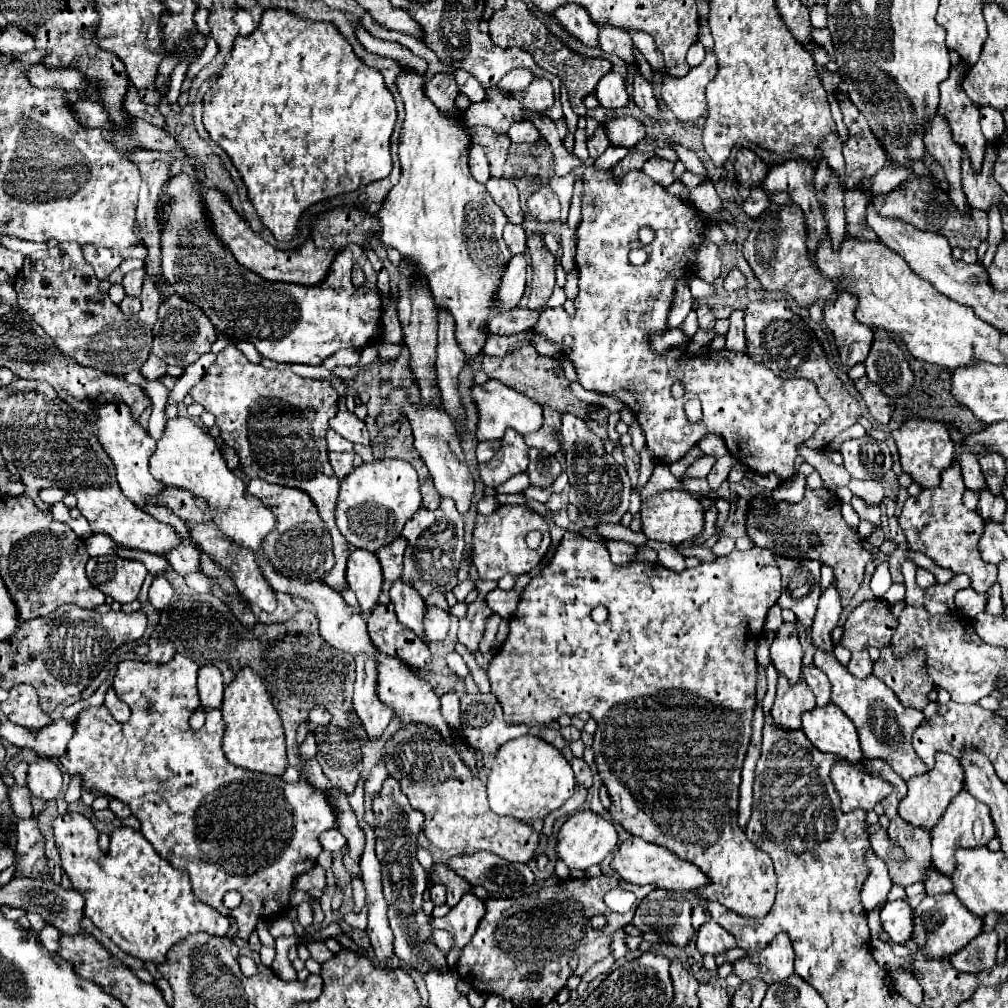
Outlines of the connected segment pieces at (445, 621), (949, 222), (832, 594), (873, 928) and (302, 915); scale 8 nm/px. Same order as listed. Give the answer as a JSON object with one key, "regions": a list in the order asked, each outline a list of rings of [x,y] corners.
{"regions":[[[[428,607],[424,615],[424,627],[428,641],[440,641],[446,639],[450,625],[450,615],[440,607]]],[[[916,177],[914,181],[904,183],[900,189],[888,195],[874,195],[874,207],[884,217],[894,217],[912,223],[916,229],[932,231],[944,235],[950,241],[950,247],[960,249],[978,249],[978,245],[988,237],[988,215],[982,211],[972,211],[970,217],[958,213],[958,209],[950,203],[948,197],[940,197],[938,189],[932,183],[932,177]]],[[[832,583],[826,589],[826,593],[822,593],[822,597],[820,597],[818,611],[816,611],[816,617],[814,617],[814,623],[812,623],[812,631],[810,631],[810,637],[812,637],[812,643],[814,643],[816,649],[822,649],[826,653],[834,651],[830,631],[836,627],[840,611],[842,611],[842,605],[840,605],[840,599],[838,599],[836,585]]],[[[885,903],[877,906],[874,910],[872,910],[871,912],[867,914],[868,926],[870,928],[871,941],[872,939],[880,939],[878,935],[880,932],[883,931],[882,923],[880,921],[880,916],[878,916],[878,913],[881,911],[884,905]]],[[[303,902],[296,907],[296,913],[298,913],[298,923],[302,927],[310,927],[312,925],[312,919],[314,919],[314,913],[312,913],[312,905],[309,902]]]]}

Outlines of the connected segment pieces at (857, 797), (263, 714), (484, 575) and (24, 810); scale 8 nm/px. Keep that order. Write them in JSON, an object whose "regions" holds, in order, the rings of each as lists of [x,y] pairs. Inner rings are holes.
{"regions":[[[[838,761],[832,767],[830,775],[840,795],[840,801],[842,801],[840,809],[844,813],[852,809],[872,811],[874,805],[880,803],[892,791],[892,785],[888,781],[860,773],[848,761]]],[[[250,667],[242,669],[234,681],[226,685],[222,715],[226,721],[224,753],[232,765],[268,775],[282,775],[286,771],[286,741],[280,715],[272,705],[264,681]]],[[[502,505],[492,515],[478,515],[476,517],[476,529],[474,529],[472,545],[474,545],[472,563],[478,569],[480,579],[498,581],[504,575],[516,575],[518,577],[518,575],[532,571],[548,553],[550,533],[548,533],[546,521],[538,513],[532,513],[530,509],[518,507],[518,505]],[[530,531],[542,533],[542,543],[538,549],[530,549],[526,545],[526,535]]],[[[14,783],[12,787],[8,787],[8,799],[16,817],[32,817],[32,793],[28,787]]]]}

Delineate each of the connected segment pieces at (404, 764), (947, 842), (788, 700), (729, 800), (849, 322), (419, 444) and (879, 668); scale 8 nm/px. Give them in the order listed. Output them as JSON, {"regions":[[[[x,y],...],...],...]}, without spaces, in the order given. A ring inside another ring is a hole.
{"regions":[[[[404,725],[386,741],[382,757],[386,761],[388,775],[400,777],[400,789],[410,799],[410,805],[424,813],[426,819],[422,825],[422,833],[428,837],[432,845],[446,851],[466,847],[472,847],[476,851],[492,851],[510,863],[526,863],[534,857],[534,851],[538,847],[538,833],[532,829],[532,825],[514,817],[494,815],[494,811],[488,807],[486,785],[464,765],[456,749],[450,743],[442,741],[442,733],[430,729],[430,725]]],[[[962,791],[954,801],[948,805],[946,813],[940,817],[936,827],[932,829],[932,867],[952,877],[954,873],[954,851],[960,847],[984,847],[988,841],[994,839],[994,823],[990,817],[990,809],[982,805],[978,799],[974,799],[970,793]]],[[[778,677],[778,693],[776,693],[774,709],[772,709],[774,725],[778,725],[782,729],[800,729],[802,713],[810,711],[814,707],[816,707],[816,701],[814,701],[814,695],[812,695],[812,691],[810,691],[810,687],[806,683],[796,683],[794,687],[790,687],[786,677]]],[[[566,533],[556,547],[556,553],[552,561],[526,585],[524,595],[520,595],[520,603],[516,613],[510,619],[510,633],[508,641],[504,641],[502,649],[494,655],[490,667],[488,667],[488,679],[492,683],[492,693],[502,705],[504,717],[510,725],[550,725],[552,721],[558,721],[560,715],[572,715],[570,711],[588,711],[592,719],[598,723],[598,729],[594,731],[594,761],[598,765],[598,775],[602,783],[606,785],[612,807],[610,817],[612,821],[620,823],[630,835],[638,835],[654,845],[666,847],[678,857],[694,863],[704,875],[710,879],[708,885],[702,889],[696,889],[694,895],[706,901],[718,901],[720,905],[728,907],[730,911],[742,915],[742,917],[764,917],[774,903],[776,895],[776,873],[772,867],[770,857],[758,849],[752,841],[746,839],[744,831],[736,825],[736,807],[738,807],[738,787],[740,787],[740,771],[746,757],[746,749],[750,745],[752,735],[752,713],[756,707],[756,647],[764,631],[764,621],[768,609],[778,601],[780,597],[780,571],[776,563],[776,555],[768,553],[768,549],[754,547],[750,551],[738,551],[734,549],[726,557],[718,557],[712,563],[700,563],[694,569],[684,569],[680,573],[670,571],[662,567],[660,563],[640,563],[630,561],[624,565],[614,565],[610,561],[610,553],[600,541],[592,541],[588,537],[582,537],[580,533]],[[596,605],[604,605],[608,609],[608,619],[604,623],[594,623],[590,619],[590,611]]],[[[846,291],[838,293],[834,301],[824,303],[824,323],[834,335],[838,357],[846,369],[864,363],[872,345],[872,329],[854,317],[856,305],[858,299]]],[[[392,389],[390,401],[394,405],[402,407],[404,415],[410,419],[410,425],[412,425],[412,431],[414,431],[414,447],[420,453],[422,461],[426,463],[426,467],[428,467],[428,471],[432,475],[432,481],[434,481],[436,491],[442,497],[454,499],[458,511],[460,513],[466,513],[470,509],[470,505],[472,505],[474,479],[472,479],[472,473],[470,473],[470,469],[466,465],[462,447],[460,447],[460,441],[456,437],[456,429],[454,429],[450,417],[446,417],[446,413],[442,409],[434,409],[432,405],[418,407],[418,405],[408,403],[404,389]]],[[[886,647],[886,649],[880,651],[880,659],[874,663],[874,675],[876,675],[878,679],[882,679],[882,681],[894,691],[894,695],[898,697],[898,701],[900,701],[902,705],[912,707],[912,709],[918,709],[918,711],[922,711],[922,709],[930,703],[928,693],[930,693],[932,687],[934,687],[934,683],[930,681],[928,673],[926,673],[924,657],[922,657],[922,655],[924,655],[924,653],[920,651],[920,653],[912,653],[912,655],[906,657],[904,661],[898,661],[898,659],[894,659],[890,647]]]]}

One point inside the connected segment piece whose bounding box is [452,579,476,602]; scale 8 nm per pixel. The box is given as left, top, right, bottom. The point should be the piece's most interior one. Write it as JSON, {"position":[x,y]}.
{"position":[462,588]}

